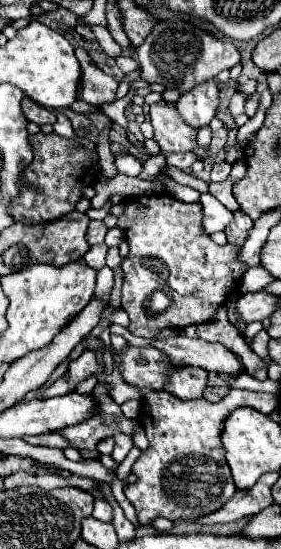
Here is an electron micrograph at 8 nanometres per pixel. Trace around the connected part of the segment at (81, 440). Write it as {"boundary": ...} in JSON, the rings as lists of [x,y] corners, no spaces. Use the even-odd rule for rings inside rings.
{"boundary":[[[99,383],[91,397],[97,403],[97,413],[77,425],[69,425],[59,431],[75,449],[95,451],[97,445],[107,437],[117,433],[133,433],[133,421],[121,413],[119,405],[109,395],[107,383]]]}

